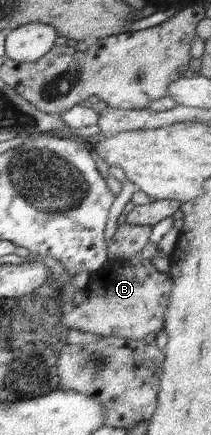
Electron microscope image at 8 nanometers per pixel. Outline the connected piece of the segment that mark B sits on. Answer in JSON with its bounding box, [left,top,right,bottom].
[60,253,172,341]

